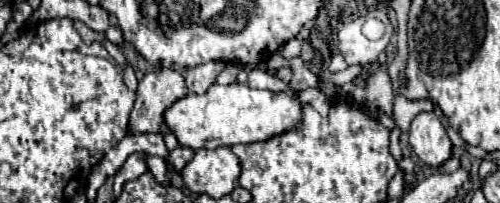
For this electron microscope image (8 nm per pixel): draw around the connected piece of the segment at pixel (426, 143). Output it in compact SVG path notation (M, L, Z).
M420 113L412 121L410 145L418 159L430 167L440 167L452 155L448 133L434 113Z

